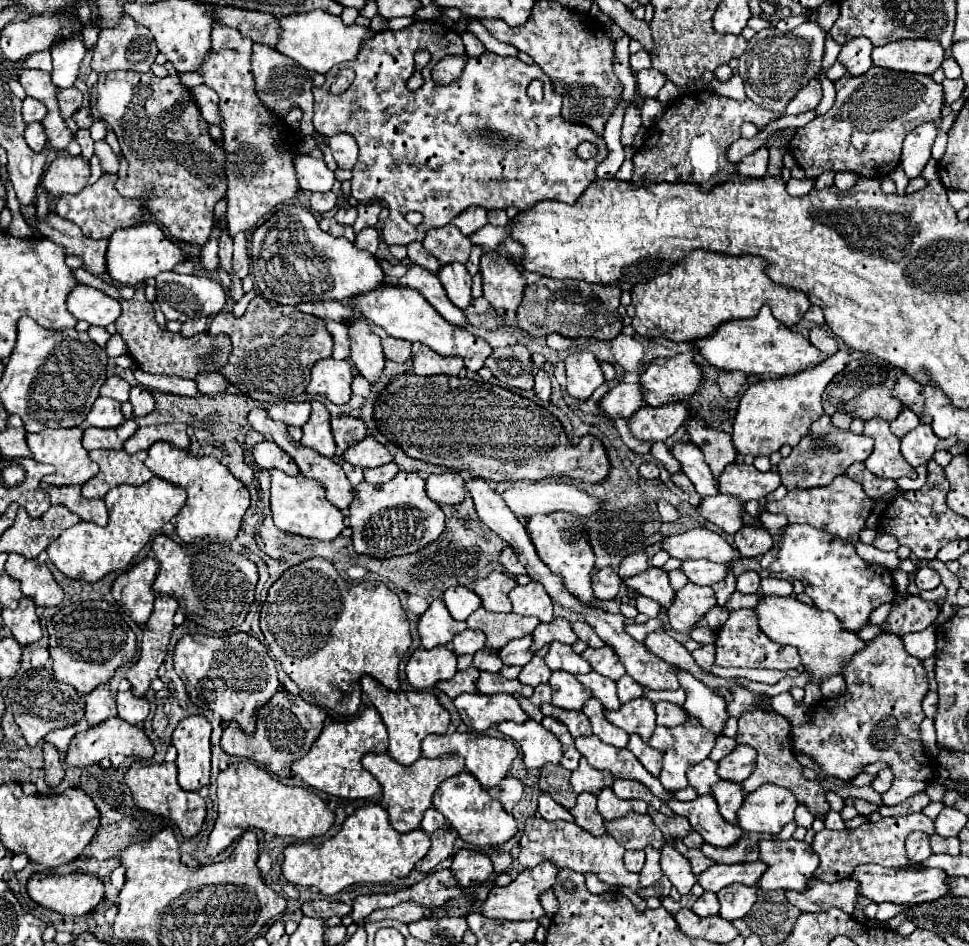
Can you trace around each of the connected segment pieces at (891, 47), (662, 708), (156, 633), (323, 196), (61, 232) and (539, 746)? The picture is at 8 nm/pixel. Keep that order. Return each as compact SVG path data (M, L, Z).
M902 39L874 47L872 59L876 67L932 75L944 61L944 49L930 39Z
M658 701L656 703L656 723L658 725L664 725L664 727L674 727L674 725L680 725L680 723L686 723L686 709L682 705L674 705L674 703L668 703L668 701Z
M158 595L154 601L154 611L144 625L144 639L140 645L138 661L126 669L126 677L134 689L136 697L144 697L150 689L152 679L158 675L160 665L166 659L170 635L174 629L174 613L178 609L178 601L170 595Z
M332 191L328 193L314 193L310 199L310 209L316 213L326 213L336 207L336 195Z
M48 213L44 221L36 221L36 227L44 237L50 241L62 245L66 249L66 255L80 257L84 263L84 269L92 273L94 277L102 279L106 273L106 239L90 239L84 233L80 233L80 227L62 219L56 213Z
M504 721L498 725L498 731L522 747L526 767L542 767L546 763L552 763L552 765L560 763L562 745L554 737L554 733L544 729L540 723L528 721L520 725L514 721Z

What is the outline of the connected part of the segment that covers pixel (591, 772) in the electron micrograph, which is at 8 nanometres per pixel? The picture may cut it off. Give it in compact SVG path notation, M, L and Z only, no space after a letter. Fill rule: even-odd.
M582 757L580 759L580 765L576 771L572 771L572 777L570 777L570 785L574 789L574 793L594 793L598 795L604 787L610 787L612 785L612 775L606 773L606 771L598 771L594 767L590 767L586 763L586 759Z

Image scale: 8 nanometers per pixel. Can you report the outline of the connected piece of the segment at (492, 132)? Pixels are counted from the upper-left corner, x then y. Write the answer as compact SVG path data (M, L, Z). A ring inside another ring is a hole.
M414 21L410 27L404 27L404 29L398 29L398 31L390 31L390 29L380 31L380 33L376 33L372 39L368 39L368 41L362 45L358 57L356 57L354 61L350 61L350 63L344 65L344 67L352 67L354 73L356 73L354 83L352 83L344 93L340 93L340 95L330 95L330 91L328 91L328 87L330 87L334 75L336 75L336 69L340 69L340 65L334 67L330 73L326 73L326 83L324 83L324 85L314 87L314 127L316 127L316 131L318 131L320 135L326 135L326 137L336 135L336 131L348 131L348 133L356 139L358 147L360 147L358 161L356 161L356 165L354 165L354 169L352 169L352 173L354 173L354 177L352 177L352 197L354 197L356 201L362 201L362 199L384 199L386 205L388 205L388 209L390 209L388 221L386 221L384 227L382 227L382 237L384 237L384 241L386 241L388 245L392 245L392 243L396 243L396 245L408 245L408 243L412 243L412 241L422 241L422 237L426 237L426 233L428 233L430 229L448 225L448 223L452 221L452 217L456 217L458 213L462 213L464 209L468 209L468 207L472 207L472 205L486 207L486 209L516 207L516 209L522 213L522 211L530 209L530 205L536 205L536 203L540 203L540 201L550 201L550 199L562 201L562 203L576 203L576 199L578 199L578 197L586 191L586 187L590 187L592 181L596 179L594 169L608 157L608 147L606 147L604 137L598 137L592 129L586 129L584 125L574 125L572 121L566 121L566 119L562 117L562 95L554 93L554 89L552 89L552 85L550 85L550 79L546 77L546 73L542 73L542 69L540 69L538 65L526 65L526 63L522 63L518 57L500 57L500 55L496 55L496 53L488 53L488 51L486 51L486 53L480 55L480 57L470 57L470 59L466 61L466 67L462 69L462 75L460 75L454 83L450 83L450 85L436 85L436 83L432 81L432 77L430 77L430 71L432 71L432 67L434 67L444 55L464 55L464 45L462 45L460 35L458 35L452 27L444 25L442 21ZM420 49L426 49L426 51L432 55L432 59L430 59L430 63L422 69L424 85L422 85L418 91L408 91L408 89L406 89L406 79L408 79L408 77L414 73L414 69L416 69L416 65L414 65L414 53L420 51ZM532 79L540 79L540 81L544 83L544 99L542 99L542 103L534 103L534 101L526 95L526 87L528 87L528 83L530 83ZM582 141L594 143L594 145L598 147L598 151L600 151L598 157L594 157L594 159L590 159L590 161L580 161L580 157L576 155L576 147L578 147ZM410 211L418 211L418 213L424 215L424 219L422 219L420 225L410 225L410 223L406 221L406 213L410 213Z

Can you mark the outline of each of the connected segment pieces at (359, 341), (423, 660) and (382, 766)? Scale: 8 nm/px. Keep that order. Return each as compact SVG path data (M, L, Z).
M364 319L352 321L348 325L348 331L350 331L350 341L352 341L350 361L356 365L362 377L366 377L370 383L378 383L386 365L380 337L370 331Z
M448 647L416 649L406 665L408 683L414 689L432 689L438 681L456 673L456 655Z
M366 753L362 759L362 765L366 771L370 771L378 783L382 785L382 799L386 803L386 809L390 813L390 823L398 833L408 833L420 827L422 815L424 811L430 807L432 803L432 795L438 789L438 785L442 781L446 781L448 777L454 777L458 773L464 771L464 761L458 755L450 755L450 757L438 757L438 759L426 759L420 757L418 761L414 761L412 765L400 765L398 761L394 761L390 755L374 755L374 753Z

